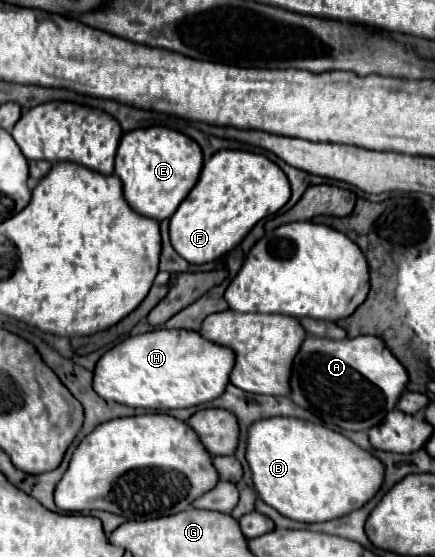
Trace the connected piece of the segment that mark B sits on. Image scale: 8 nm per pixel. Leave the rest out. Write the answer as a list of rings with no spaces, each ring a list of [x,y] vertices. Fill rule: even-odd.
[[[266,418],[248,430],[246,458],[260,498],[298,522],[326,522],[362,508],[384,482],[384,464],[350,438],[300,418]]]

